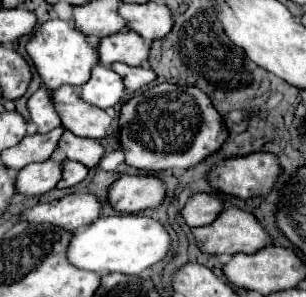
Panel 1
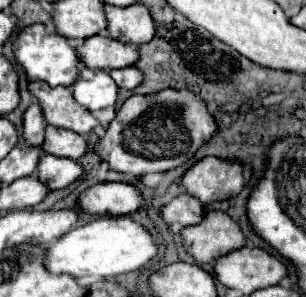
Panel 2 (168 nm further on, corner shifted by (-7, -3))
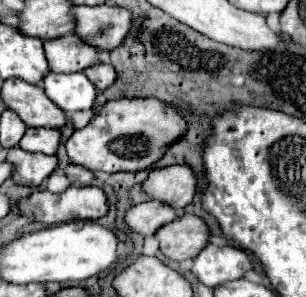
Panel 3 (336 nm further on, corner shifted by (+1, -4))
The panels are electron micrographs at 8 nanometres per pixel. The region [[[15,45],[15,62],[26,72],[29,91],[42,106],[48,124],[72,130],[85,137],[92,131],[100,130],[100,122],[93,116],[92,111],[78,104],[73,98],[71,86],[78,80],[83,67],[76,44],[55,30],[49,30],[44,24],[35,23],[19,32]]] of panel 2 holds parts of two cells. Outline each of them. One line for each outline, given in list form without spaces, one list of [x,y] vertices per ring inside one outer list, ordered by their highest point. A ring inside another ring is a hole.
[[[42,23],[32,24],[19,32],[15,45],[15,62],[26,72],[29,81],[41,80],[52,87],[71,87],[78,80],[83,63],[77,53],[76,44],[55,30],[49,30]]]
[[[41,80],[29,81],[29,91],[42,106],[44,117],[51,126],[66,128],[88,137],[92,131],[100,130],[100,122],[92,111],[78,104],[71,87],[52,87]]]

